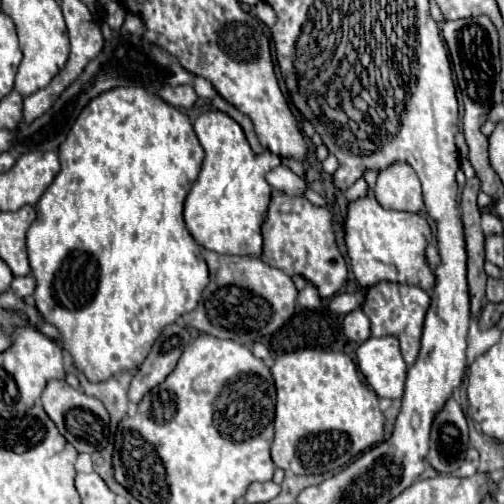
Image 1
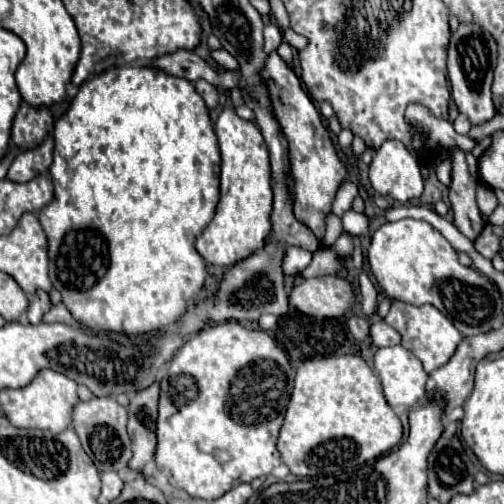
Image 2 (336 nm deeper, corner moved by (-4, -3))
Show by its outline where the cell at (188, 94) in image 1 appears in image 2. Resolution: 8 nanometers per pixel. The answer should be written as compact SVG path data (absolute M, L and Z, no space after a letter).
M199 79L199 81L195 81L195 89L197 89L197 93L203 97L203 101L205 101L205 105L207 105L209 109L213 109L213 107L217 105L219 95L217 95L215 85L211 85L211 83L207 83L207 81Z

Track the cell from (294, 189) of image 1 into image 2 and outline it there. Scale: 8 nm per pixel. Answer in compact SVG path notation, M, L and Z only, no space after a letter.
M347 211L343 215L343 229L351 235L365 235L369 231L369 219L363 213Z

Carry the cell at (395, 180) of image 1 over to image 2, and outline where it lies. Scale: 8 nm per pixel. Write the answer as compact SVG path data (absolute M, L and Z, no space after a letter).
M385 141L369 165L371 187L383 197L407 203L423 193L423 177L417 159L401 141Z

